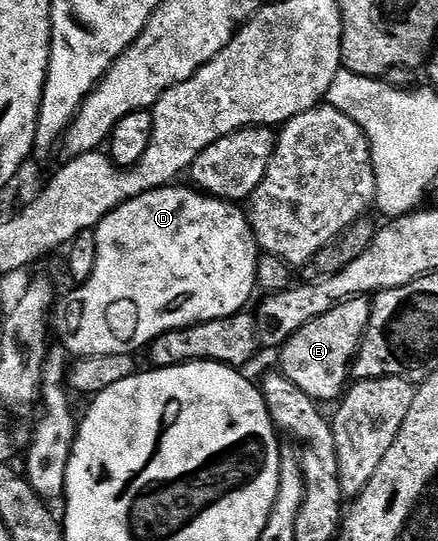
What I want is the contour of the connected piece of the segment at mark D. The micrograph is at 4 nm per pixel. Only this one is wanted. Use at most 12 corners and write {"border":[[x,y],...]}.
{"border":[[160,187],[94,228],[54,307],[72,357],[241,314],[248,216]]}

